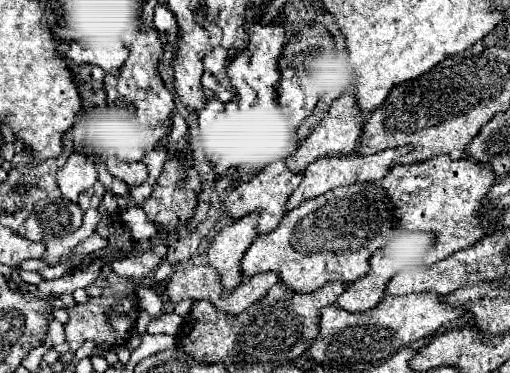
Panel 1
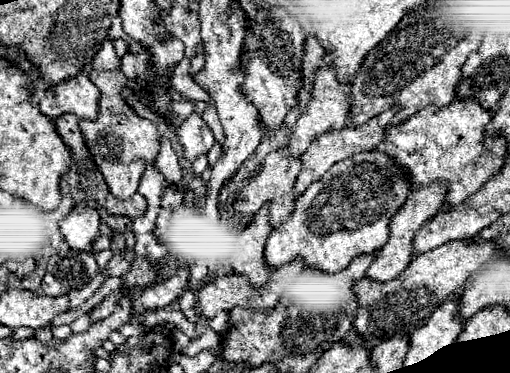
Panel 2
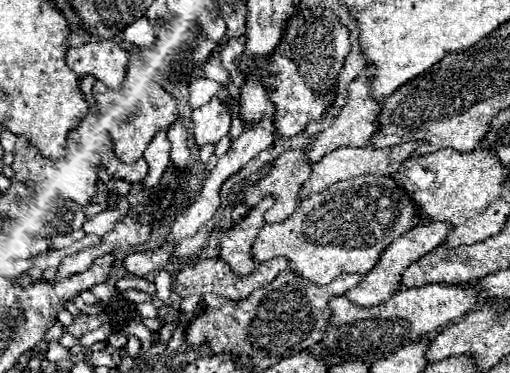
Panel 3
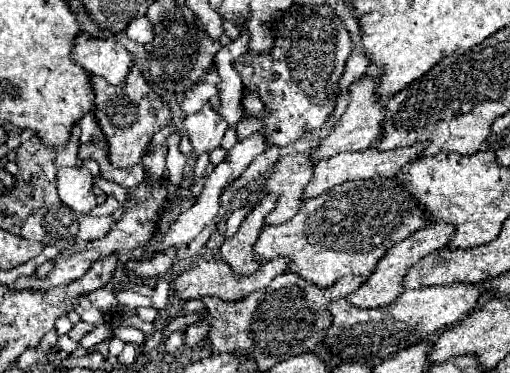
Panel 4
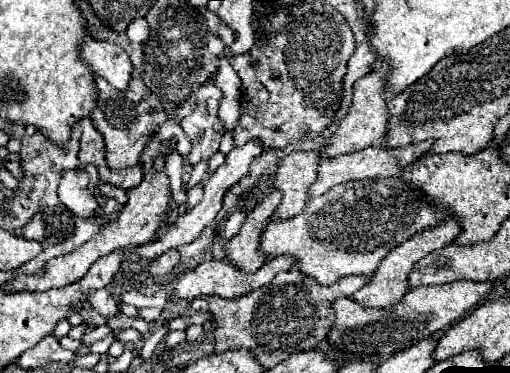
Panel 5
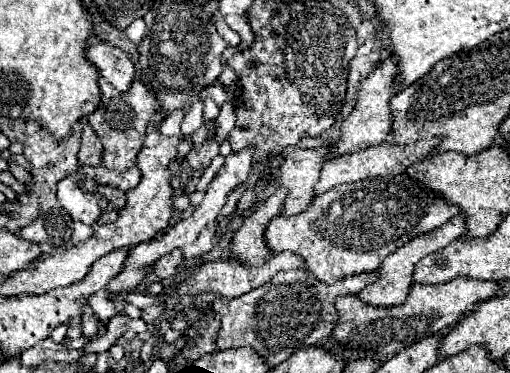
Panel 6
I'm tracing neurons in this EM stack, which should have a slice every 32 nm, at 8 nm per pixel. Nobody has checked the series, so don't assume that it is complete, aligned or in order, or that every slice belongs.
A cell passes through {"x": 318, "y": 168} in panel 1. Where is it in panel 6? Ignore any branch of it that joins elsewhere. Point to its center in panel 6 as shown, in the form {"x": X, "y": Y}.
{"x": 387, "y": 159}

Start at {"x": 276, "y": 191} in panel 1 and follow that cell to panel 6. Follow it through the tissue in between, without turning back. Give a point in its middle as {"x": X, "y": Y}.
{"x": 301, "y": 169}

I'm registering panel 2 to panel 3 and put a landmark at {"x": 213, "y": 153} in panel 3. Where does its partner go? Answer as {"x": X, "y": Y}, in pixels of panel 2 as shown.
{"x": 204, "y": 170}

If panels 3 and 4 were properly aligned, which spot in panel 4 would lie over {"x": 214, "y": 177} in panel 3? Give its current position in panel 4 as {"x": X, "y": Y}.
{"x": 211, "y": 181}

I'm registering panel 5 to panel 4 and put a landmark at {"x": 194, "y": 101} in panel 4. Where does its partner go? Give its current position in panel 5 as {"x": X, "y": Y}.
{"x": 194, "y": 101}

